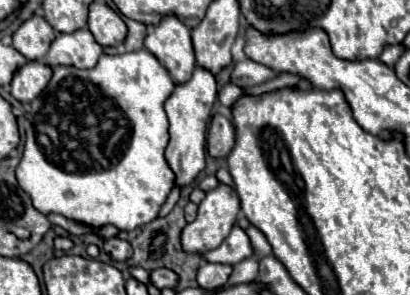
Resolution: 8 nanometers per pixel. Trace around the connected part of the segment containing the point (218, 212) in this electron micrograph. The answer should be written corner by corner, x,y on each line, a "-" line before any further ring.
219,183
213,191
207,191
205,199
199,203
199,213
193,223
189,223
181,233
181,243
185,251
205,253
221,245
237,221
239,197
233,187

